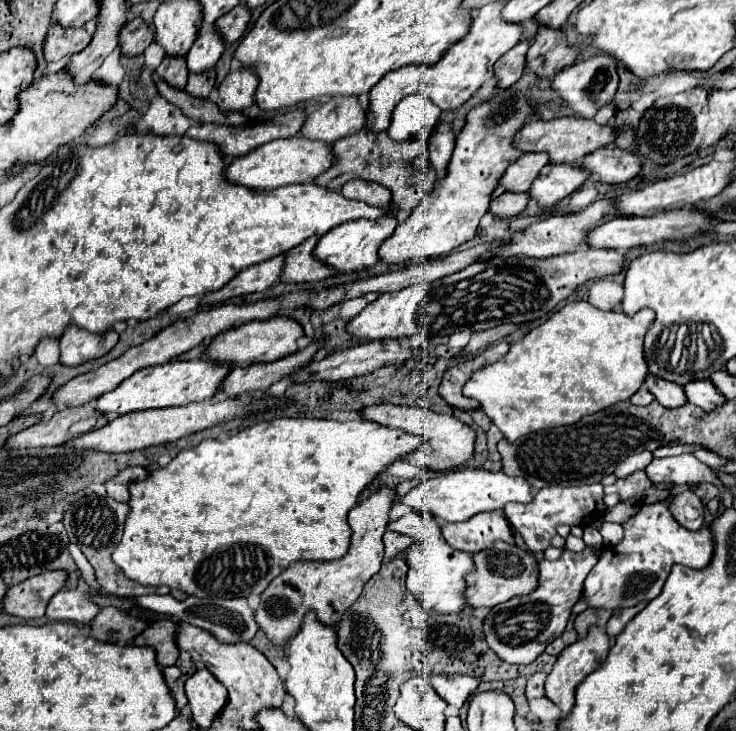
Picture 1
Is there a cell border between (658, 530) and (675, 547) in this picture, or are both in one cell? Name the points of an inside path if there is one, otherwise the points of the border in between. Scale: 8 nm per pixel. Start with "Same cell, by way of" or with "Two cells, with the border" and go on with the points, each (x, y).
Same cell, by way of (662, 539)

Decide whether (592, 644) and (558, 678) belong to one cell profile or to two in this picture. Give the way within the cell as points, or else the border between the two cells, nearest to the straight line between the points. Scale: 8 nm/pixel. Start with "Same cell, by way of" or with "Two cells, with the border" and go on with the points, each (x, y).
Same cell, by way of (575, 650), (555, 677)

